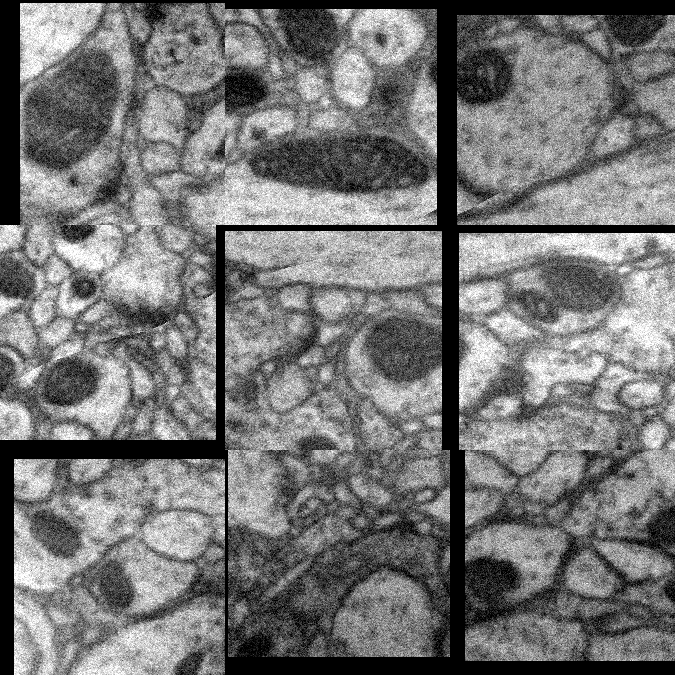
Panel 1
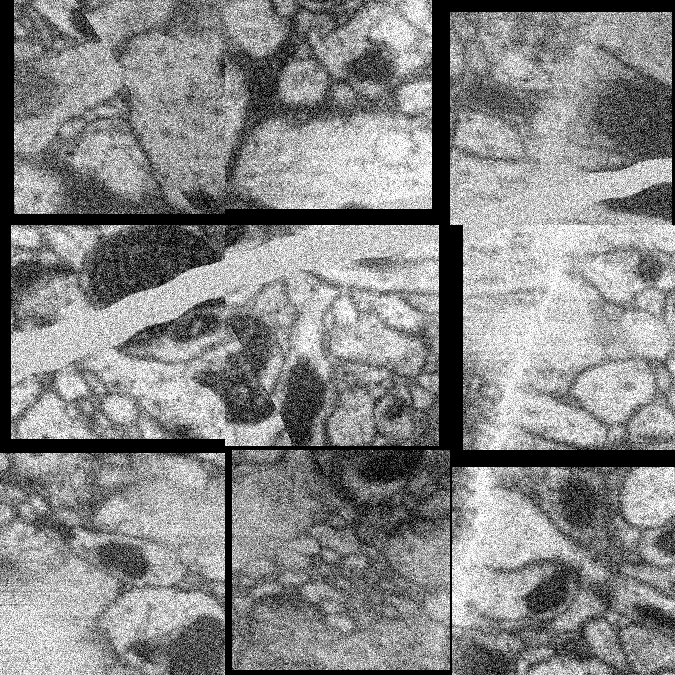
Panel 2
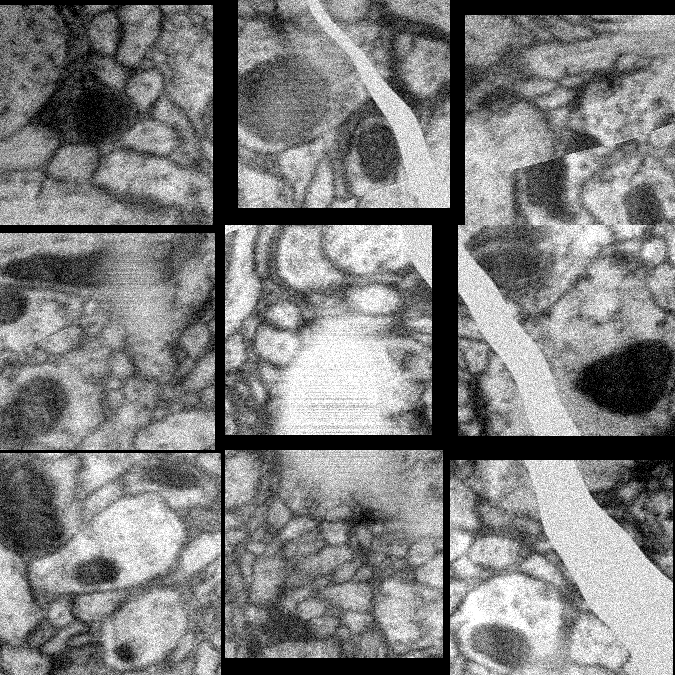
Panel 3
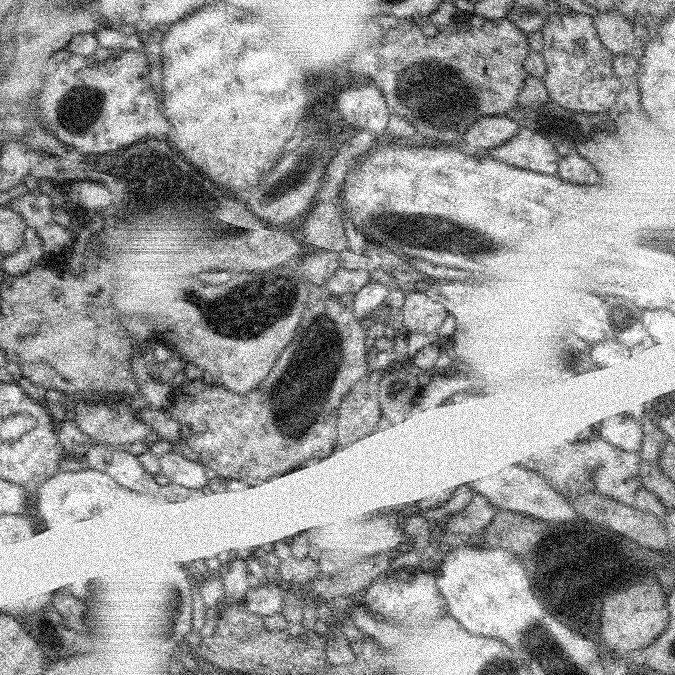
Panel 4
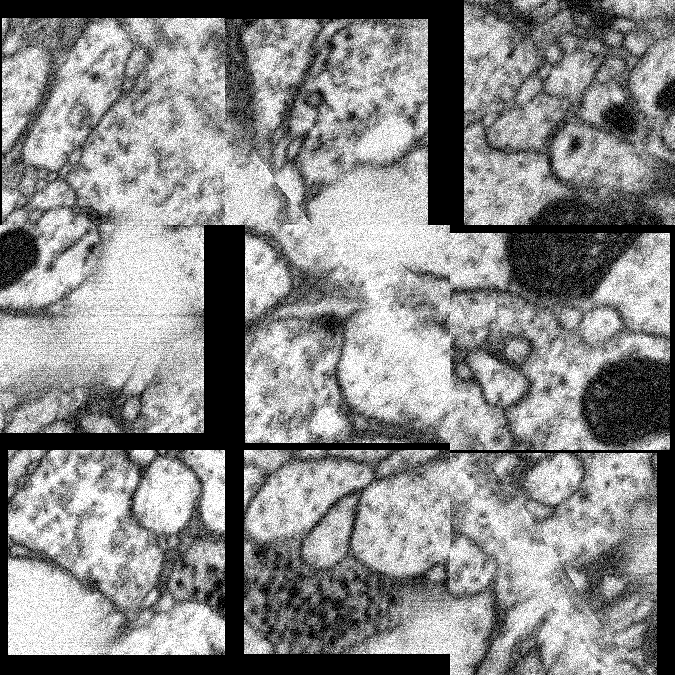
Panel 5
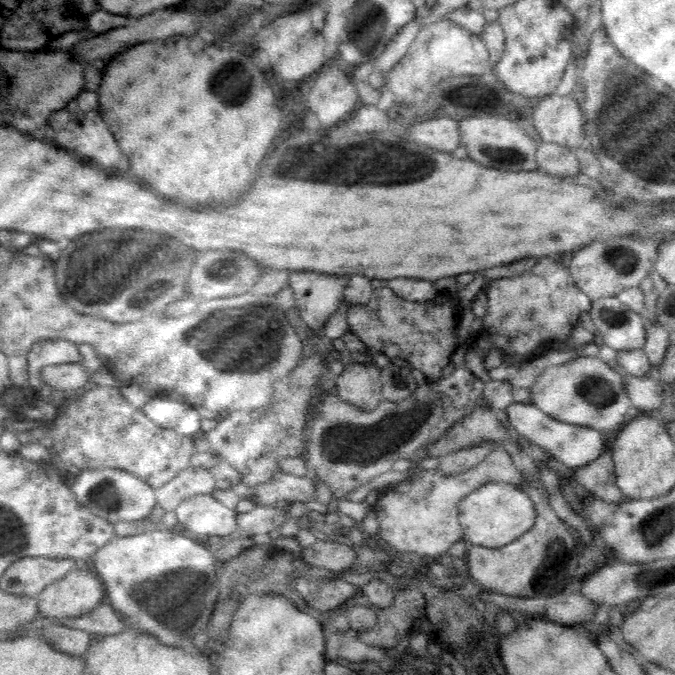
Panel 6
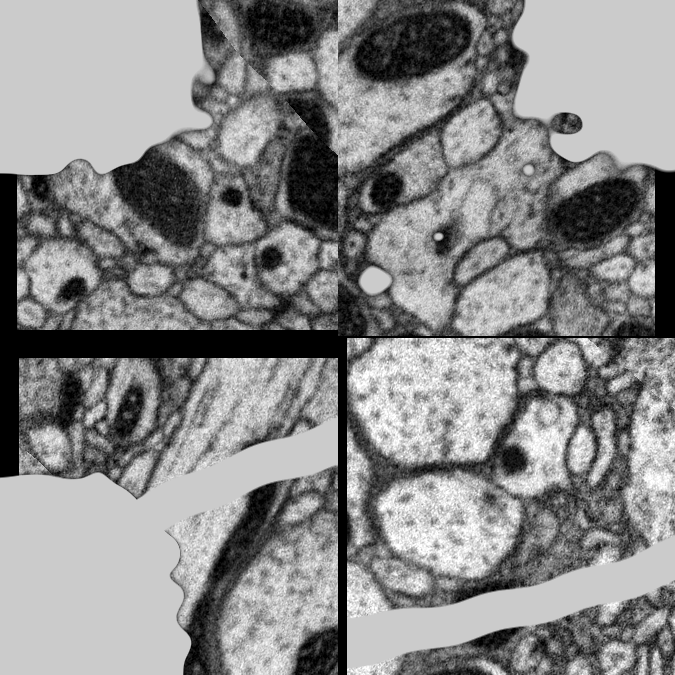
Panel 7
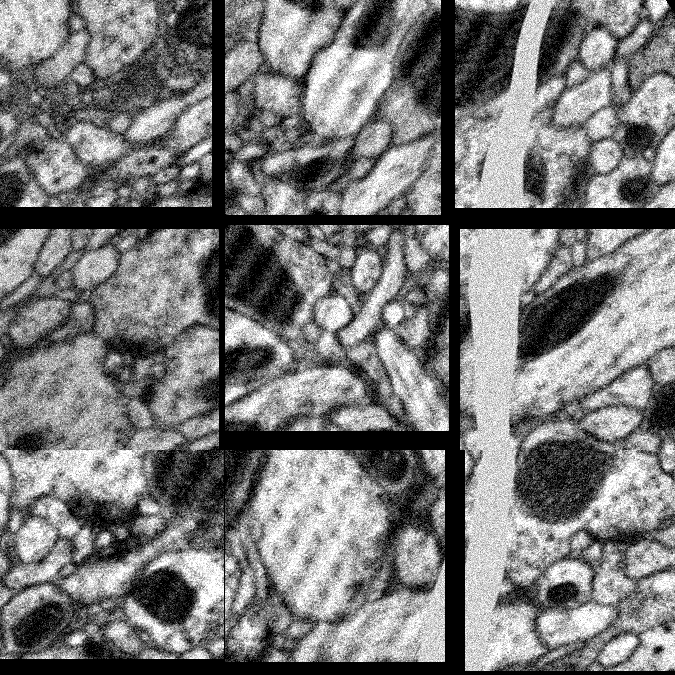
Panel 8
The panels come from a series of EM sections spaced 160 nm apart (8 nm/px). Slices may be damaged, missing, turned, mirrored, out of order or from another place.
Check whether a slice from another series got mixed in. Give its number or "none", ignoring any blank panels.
5

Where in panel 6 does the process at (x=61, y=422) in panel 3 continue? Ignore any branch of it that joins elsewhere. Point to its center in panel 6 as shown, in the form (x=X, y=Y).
(x=528, y=316)

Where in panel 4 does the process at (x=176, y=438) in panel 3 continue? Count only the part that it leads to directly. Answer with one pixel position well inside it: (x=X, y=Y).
(x=510, y=487)

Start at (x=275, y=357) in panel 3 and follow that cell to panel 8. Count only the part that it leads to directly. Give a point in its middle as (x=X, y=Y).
(x=332, y=312)

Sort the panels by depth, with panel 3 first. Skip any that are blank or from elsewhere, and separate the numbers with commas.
3, 8, 4, 2, 6, 1, 7

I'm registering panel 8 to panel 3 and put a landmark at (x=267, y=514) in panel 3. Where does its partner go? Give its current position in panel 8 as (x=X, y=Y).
(x=239, y=166)

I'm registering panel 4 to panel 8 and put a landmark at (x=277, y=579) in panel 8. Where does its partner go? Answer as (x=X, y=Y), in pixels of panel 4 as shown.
(x=180, y=85)

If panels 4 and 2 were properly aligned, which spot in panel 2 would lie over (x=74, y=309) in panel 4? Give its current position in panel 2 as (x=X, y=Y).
(x=93, y=423)

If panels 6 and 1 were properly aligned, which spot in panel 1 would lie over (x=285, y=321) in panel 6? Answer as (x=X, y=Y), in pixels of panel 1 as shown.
(x=361, y=335)

